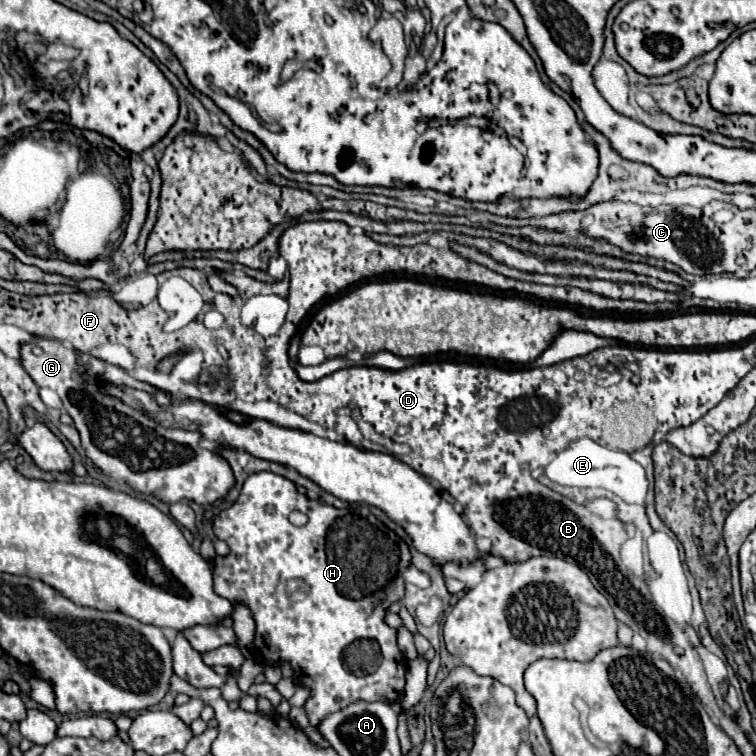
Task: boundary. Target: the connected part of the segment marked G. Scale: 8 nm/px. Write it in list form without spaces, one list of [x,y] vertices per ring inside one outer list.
[[[38,338],[34,344],[24,344],[20,360],[40,388],[50,388],[60,396],[64,410],[74,420],[74,428],[80,434],[86,456],[112,480],[126,482],[136,492],[152,494],[168,504],[192,500],[202,506],[210,506],[218,498],[224,498],[232,484],[236,484],[232,468],[228,468],[228,460],[224,460],[218,452],[208,454],[198,446],[202,440],[200,432],[164,428],[150,420],[144,412],[102,392],[104,384],[130,386],[150,392],[156,396],[156,402],[164,406],[170,404],[170,396],[164,390],[136,380],[126,370],[82,354],[72,346],[66,348],[60,340],[52,338]]]

